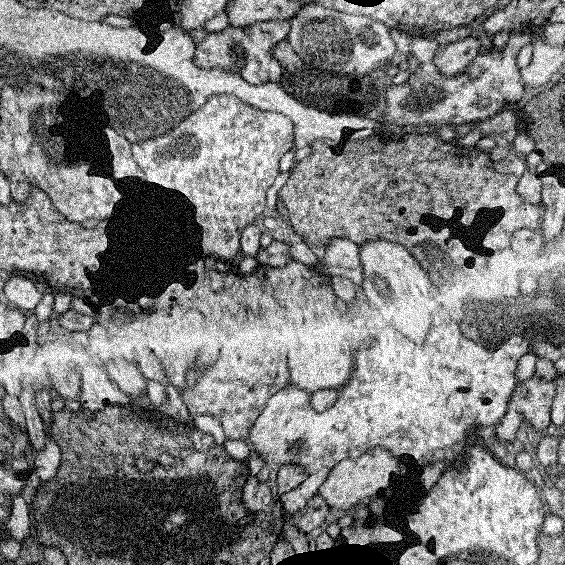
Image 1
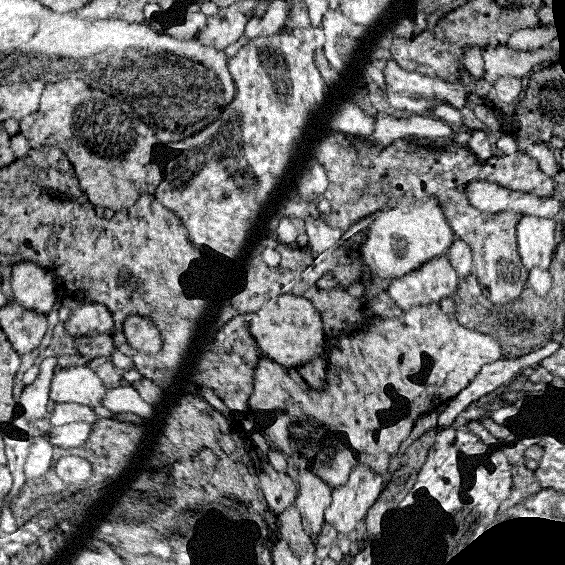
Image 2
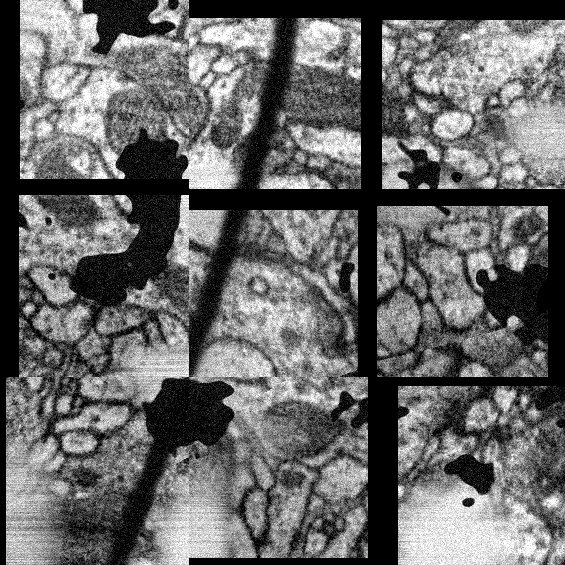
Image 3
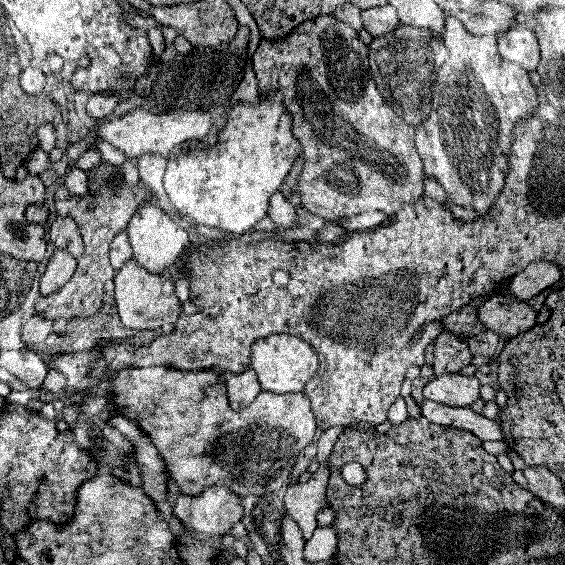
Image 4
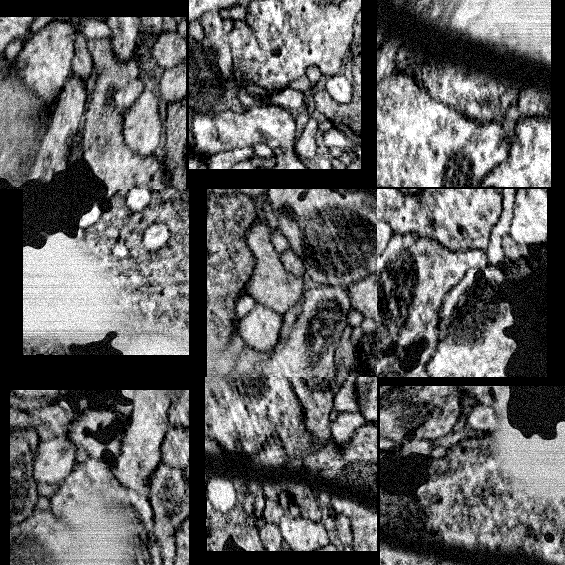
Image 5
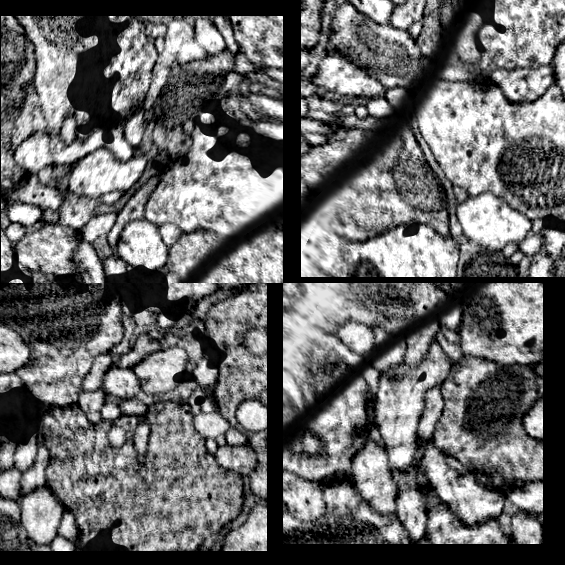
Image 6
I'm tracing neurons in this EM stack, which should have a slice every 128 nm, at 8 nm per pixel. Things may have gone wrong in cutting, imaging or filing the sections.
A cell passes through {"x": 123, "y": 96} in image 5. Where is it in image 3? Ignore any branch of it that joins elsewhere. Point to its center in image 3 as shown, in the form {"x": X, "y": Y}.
{"x": 465, "y": 236}

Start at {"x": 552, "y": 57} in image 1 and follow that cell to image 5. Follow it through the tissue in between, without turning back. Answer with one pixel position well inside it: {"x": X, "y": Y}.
{"x": 341, "y": 91}

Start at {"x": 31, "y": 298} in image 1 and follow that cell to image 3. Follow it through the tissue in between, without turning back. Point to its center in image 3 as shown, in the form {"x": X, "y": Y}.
{"x": 59, "y": 289}

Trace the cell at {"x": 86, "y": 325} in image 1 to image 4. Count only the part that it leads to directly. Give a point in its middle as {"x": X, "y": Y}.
{"x": 450, "y": 354}

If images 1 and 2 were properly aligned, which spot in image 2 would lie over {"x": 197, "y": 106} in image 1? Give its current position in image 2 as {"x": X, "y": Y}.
{"x": 237, "y": 113}

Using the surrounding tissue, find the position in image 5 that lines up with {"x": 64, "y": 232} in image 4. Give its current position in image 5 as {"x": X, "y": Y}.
{"x": 147, "y": 68}

